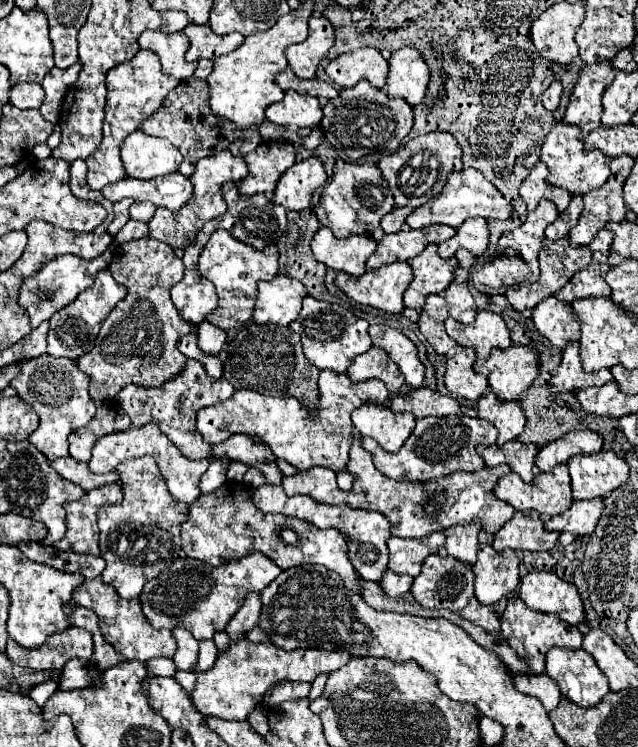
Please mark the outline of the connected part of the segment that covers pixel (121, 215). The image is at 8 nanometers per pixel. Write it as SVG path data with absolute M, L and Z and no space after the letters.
M127 198L122 201L114 203L113 211L114 211L114 221L110 223L110 235L114 237L128 221L130 221L130 217L128 217L128 209L130 209L131 205L134 203L133 199Z

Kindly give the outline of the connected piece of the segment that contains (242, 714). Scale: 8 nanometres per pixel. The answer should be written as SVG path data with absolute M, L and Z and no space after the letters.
M246 637L238 639L218 655L216 665L210 671L198 673L192 701L204 717L218 717L226 721L246 721L248 713L262 703L262 695L276 681L296 679L296 681L314 681L322 673L332 673L338 667L350 661L346 651L322 651L322 649L294 649L284 651L274 643L252 643Z

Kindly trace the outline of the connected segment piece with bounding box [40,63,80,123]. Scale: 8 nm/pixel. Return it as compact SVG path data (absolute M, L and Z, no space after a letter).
M80 63L72 65L70 69L58 69L54 67L42 81L42 87L46 91L46 99L40 107L40 113L50 121L50 123L58 123L60 119L60 107L62 101L68 93L68 89L74 85L74 81L78 79L80 73Z

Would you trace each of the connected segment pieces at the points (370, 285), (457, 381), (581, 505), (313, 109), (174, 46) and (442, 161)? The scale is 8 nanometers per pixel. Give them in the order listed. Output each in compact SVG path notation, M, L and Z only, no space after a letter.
M394 263L388 267L366 271L360 277L336 273L334 285L360 305L370 305L386 313L402 313L402 295L412 281L408 263Z
M466 347L464 351L446 361L446 375L444 375L446 389L470 401L476 401L488 393L486 379L482 379L482 375L478 375L472 369L474 359L476 353L470 347Z
M586 499L586 501L572 501L570 509L554 515L544 521L544 527L548 531L568 531L576 537L590 535L602 515L602 499Z
M286 91L284 99L266 109L266 119L282 127L316 127L322 119L318 99Z
M144 31L138 43L140 43L140 49L148 49L160 57L162 73L182 81L194 75L198 63L188 63L184 59L184 53L190 47L190 41L184 33L164 35L160 31Z
M428 133L410 139L390 155L382 155L376 167L382 171L382 177L394 195L394 203L398 207L408 205L416 209L442 191L450 173L462 169L462 149L450 133Z

